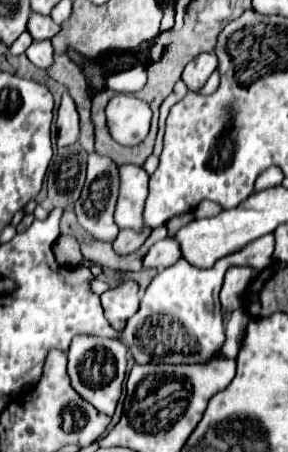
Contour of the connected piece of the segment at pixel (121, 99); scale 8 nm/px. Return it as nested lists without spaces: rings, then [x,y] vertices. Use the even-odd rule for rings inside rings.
[[[117,94],[107,102],[105,114],[107,128],[117,144],[137,146],[145,140],[149,132],[151,108],[143,100],[131,94]]]

